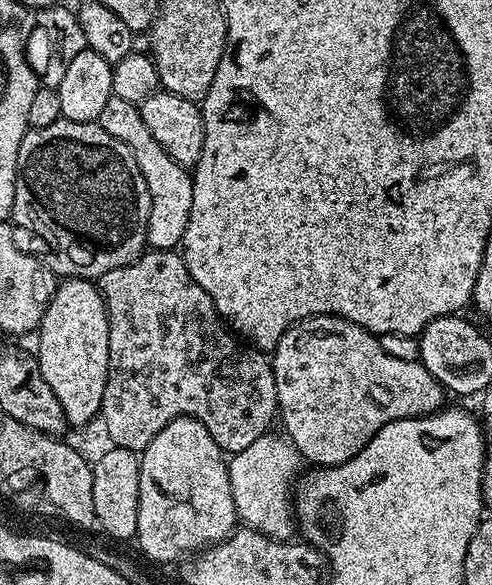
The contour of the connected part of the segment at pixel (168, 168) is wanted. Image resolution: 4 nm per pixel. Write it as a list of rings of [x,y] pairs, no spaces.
[[[110,96],[108,103],[100,114],[97,123],[101,124],[112,138],[124,142],[128,150],[136,158],[136,166],[140,166],[140,174],[144,174],[144,182],[148,182],[150,195],[150,221],[146,227],[146,242],[154,250],[174,250],[184,241],[184,230],[188,226],[188,214],[192,210],[193,175],[182,168],[164,151],[164,146],[152,138],[148,126],[144,126],[144,118],[140,118],[138,104],[125,101],[124,98]]]

